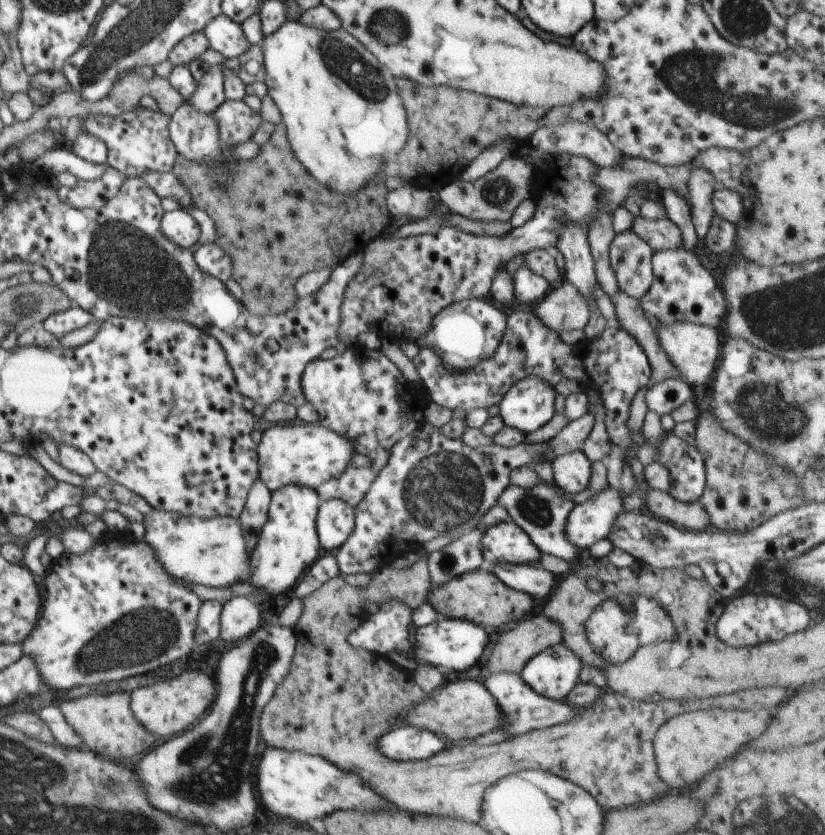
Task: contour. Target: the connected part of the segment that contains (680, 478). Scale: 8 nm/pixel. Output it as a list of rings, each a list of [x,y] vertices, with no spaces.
[[[672,430],[663,432],[655,460],[669,472],[671,485],[668,493],[683,503],[698,501],[706,484],[705,462],[701,452],[678,438]]]

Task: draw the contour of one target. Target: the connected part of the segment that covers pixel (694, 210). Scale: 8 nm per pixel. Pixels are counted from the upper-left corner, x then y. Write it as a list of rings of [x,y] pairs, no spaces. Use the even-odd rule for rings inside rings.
[[[692,169],[687,185],[692,222],[698,236],[704,238],[715,216],[713,194],[718,182],[707,170]]]

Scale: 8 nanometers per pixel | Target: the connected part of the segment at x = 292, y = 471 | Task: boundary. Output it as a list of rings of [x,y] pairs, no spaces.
[[[320,423],[284,424],[269,427],[257,445],[259,479],[271,492],[288,485],[318,488],[323,482],[336,478],[348,467],[355,454],[353,444],[341,434]]]

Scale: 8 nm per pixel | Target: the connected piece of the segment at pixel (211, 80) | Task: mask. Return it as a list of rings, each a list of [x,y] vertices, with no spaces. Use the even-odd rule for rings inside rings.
[[[218,65],[210,66],[203,78],[197,82],[196,90],[187,98],[196,111],[213,113],[227,98],[223,87],[223,68]]]

